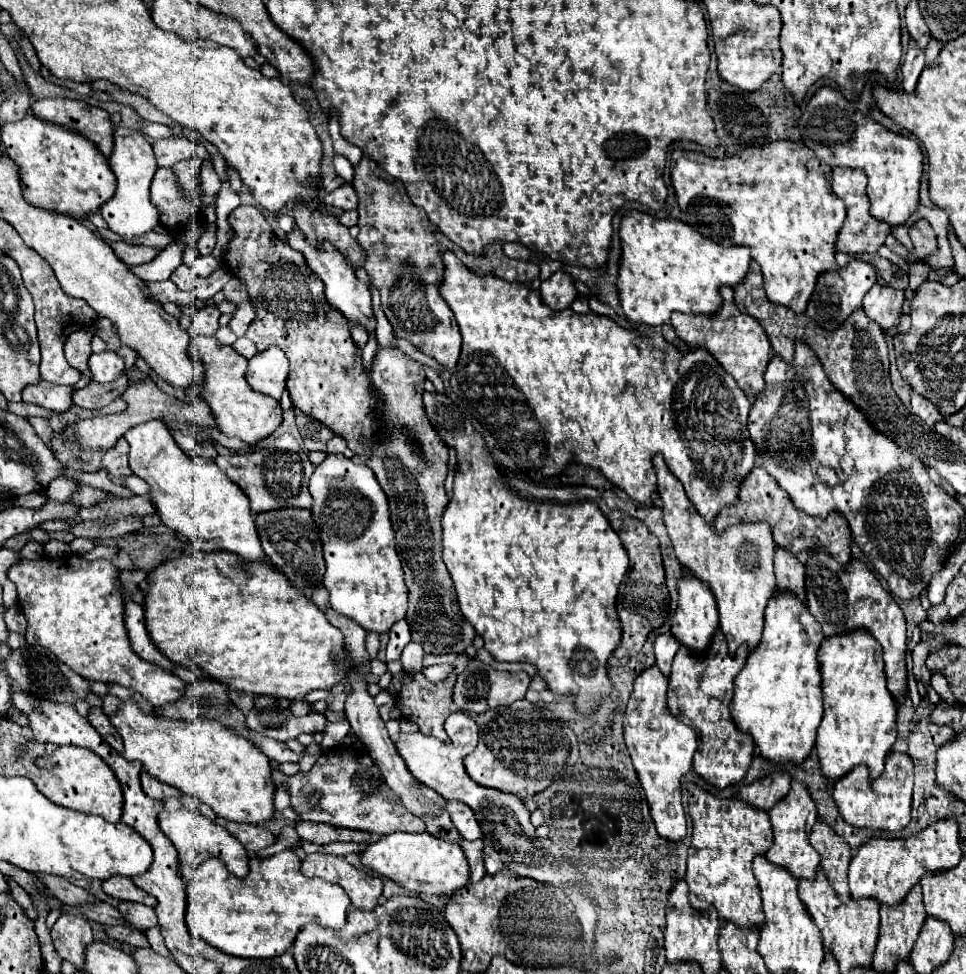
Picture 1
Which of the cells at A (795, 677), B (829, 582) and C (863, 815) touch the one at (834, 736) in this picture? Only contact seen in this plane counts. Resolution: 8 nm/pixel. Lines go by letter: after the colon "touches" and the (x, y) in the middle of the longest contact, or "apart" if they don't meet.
A: touches (820, 690)
B: touches (881, 655)
C: touches (867, 770)

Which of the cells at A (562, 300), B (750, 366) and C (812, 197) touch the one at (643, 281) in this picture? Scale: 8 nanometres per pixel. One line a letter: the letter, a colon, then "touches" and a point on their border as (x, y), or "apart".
A: apart
B: touches (703, 314)
C: touches (714, 240)

